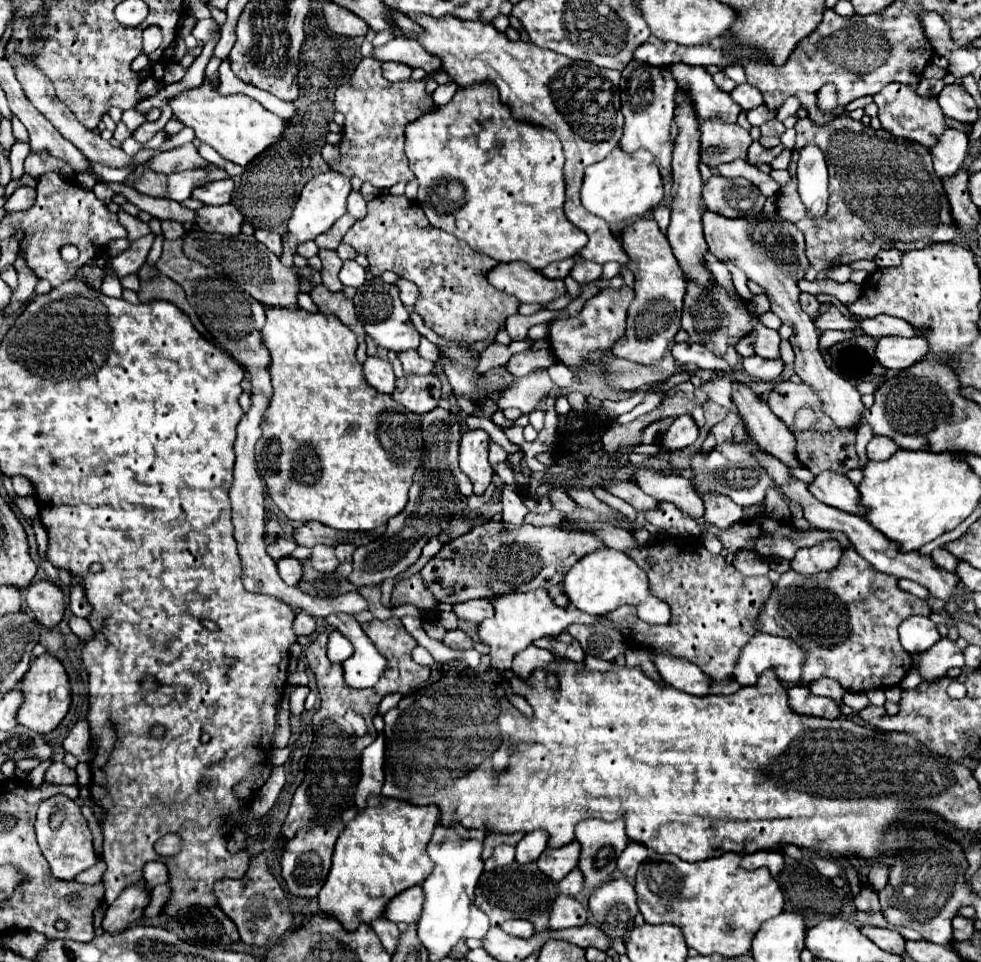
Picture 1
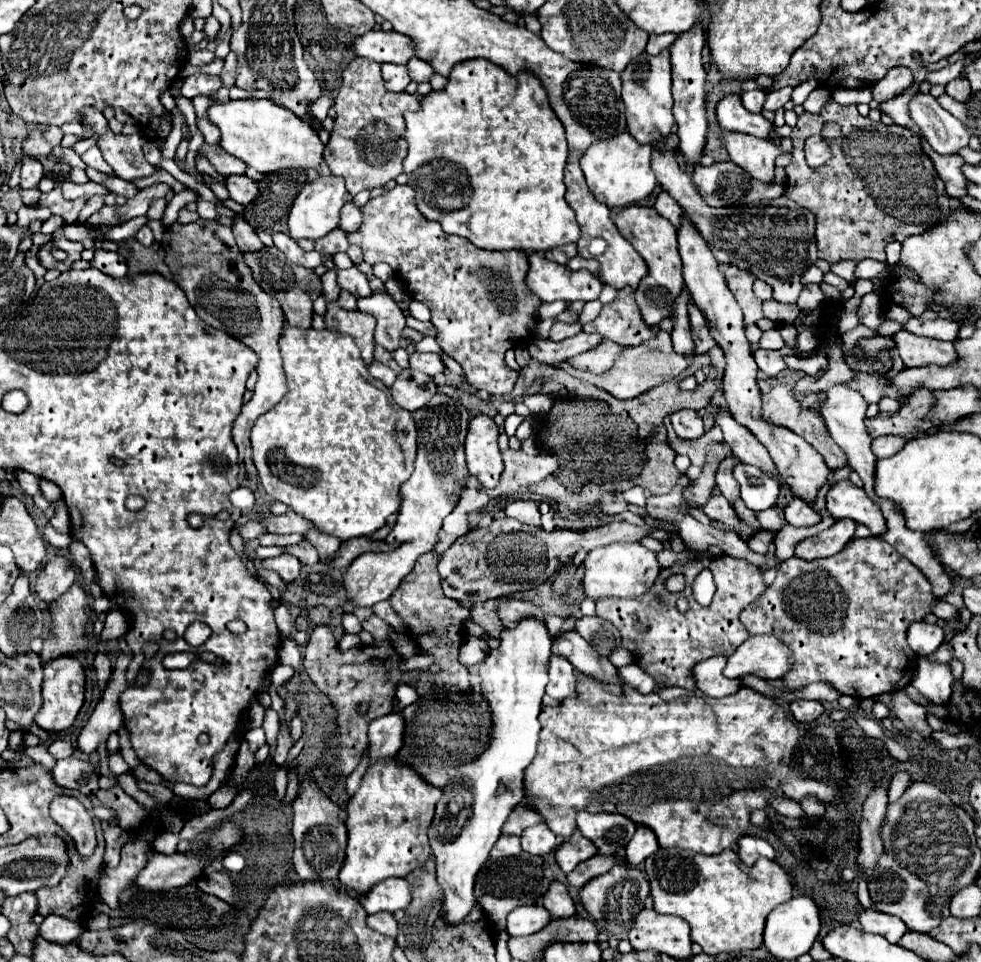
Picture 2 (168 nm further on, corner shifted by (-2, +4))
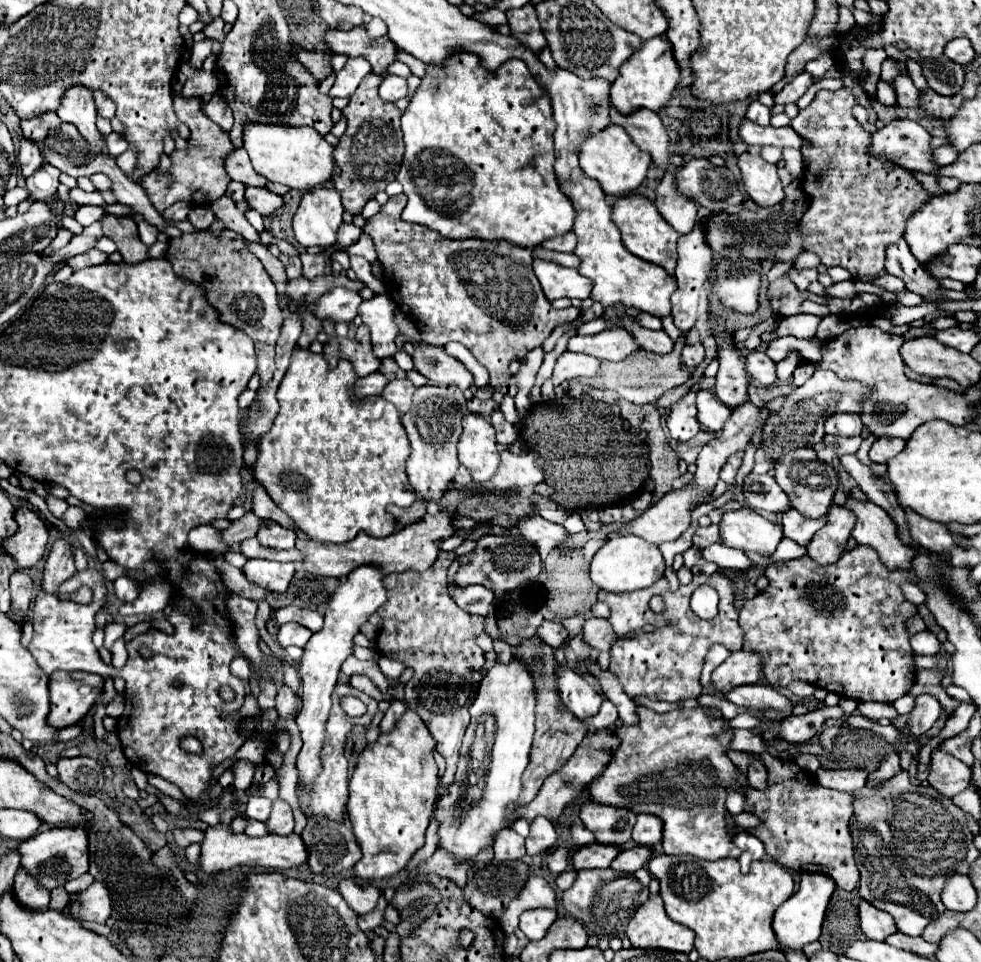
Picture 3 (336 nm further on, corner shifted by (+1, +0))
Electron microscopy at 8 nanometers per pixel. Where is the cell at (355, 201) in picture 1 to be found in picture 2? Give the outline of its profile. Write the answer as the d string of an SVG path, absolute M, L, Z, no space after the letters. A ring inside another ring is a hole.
M345 202L345 206L341 208L341 222L339 226L345 230L345 232L351 232L351 230L357 230L363 222L363 214L361 214L361 208L355 206L353 202Z

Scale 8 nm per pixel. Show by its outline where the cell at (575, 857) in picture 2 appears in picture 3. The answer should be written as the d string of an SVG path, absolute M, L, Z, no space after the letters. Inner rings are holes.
M588 844L578 848L572 854L572 864L576 870L580 868L608 868L610 862L622 852L620 846L612 844Z

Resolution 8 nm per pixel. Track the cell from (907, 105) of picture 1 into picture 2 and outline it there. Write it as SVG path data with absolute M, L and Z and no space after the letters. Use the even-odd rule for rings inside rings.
M897 66L897 68L889 70L889 74L885 74L885 78L881 78L879 82L875 82L871 86L871 92L873 92L875 100L887 102L887 100L895 98L897 94L905 92L911 82L913 82L911 70L905 68L905 66Z

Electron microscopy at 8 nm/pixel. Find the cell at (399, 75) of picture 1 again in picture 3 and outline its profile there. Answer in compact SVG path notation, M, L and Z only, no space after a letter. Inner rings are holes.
M388 76L382 84L380 84L380 98L384 102L396 102L400 98L408 96L408 88L406 88L406 80L400 76Z

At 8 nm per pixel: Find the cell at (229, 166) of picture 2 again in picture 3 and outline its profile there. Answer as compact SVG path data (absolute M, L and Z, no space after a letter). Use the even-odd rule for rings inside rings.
M238 148L238 150L234 150L234 154L230 154L230 158L226 160L226 172L230 174L233 181L242 182L246 186L264 188L268 184L268 180L264 176L260 176L254 171L244 148Z

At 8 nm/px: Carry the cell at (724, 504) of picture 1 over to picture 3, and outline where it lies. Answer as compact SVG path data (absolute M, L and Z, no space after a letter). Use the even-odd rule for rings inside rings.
M736 452L736 454L732 454L732 456L726 460L726 464L724 464L722 470L720 470L720 478L722 478L724 482L734 484L736 472L738 472L738 468L740 468L740 464L742 464L742 456L744 456L744 452Z

